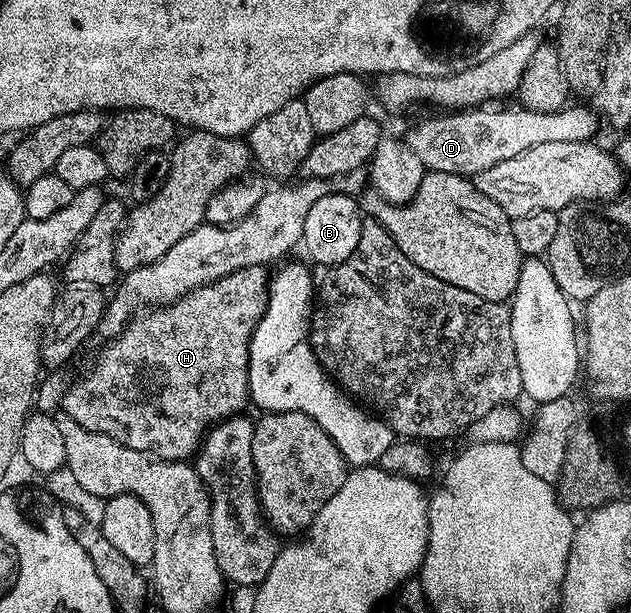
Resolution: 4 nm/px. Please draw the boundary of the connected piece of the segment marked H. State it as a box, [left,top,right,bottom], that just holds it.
[61,265,267,461]

